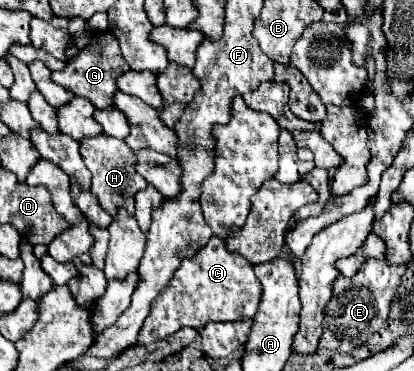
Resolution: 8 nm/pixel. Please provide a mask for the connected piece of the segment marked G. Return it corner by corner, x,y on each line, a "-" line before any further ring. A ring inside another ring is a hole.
107,30
107,32
97,32
91,38
89,46
85,50
81,50
73,60
67,62
65,70
51,74
51,80
55,80
57,84
63,84
63,88
71,90
75,96
83,96
95,108
103,110
103,108
111,108
113,94
117,92
115,80
117,80
117,76
121,76
127,70
129,70
129,64
123,60
115,36

